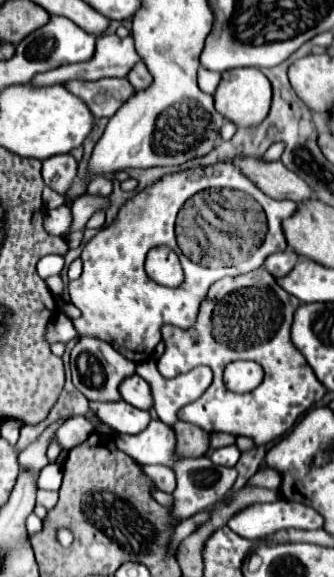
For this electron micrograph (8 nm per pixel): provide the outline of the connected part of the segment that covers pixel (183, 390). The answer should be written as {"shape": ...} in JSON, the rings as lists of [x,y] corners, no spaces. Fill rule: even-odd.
{"shape":[[[152,358],[148,362],[140,362],[136,366],[136,374],[152,386],[152,396],[156,398],[154,410],[158,418],[168,426],[174,426],[178,422],[178,410],[186,402],[198,399],[213,380],[212,370],[208,370],[208,366],[200,366],[190,370],[188,374],[164,380],[158,374]]]}

